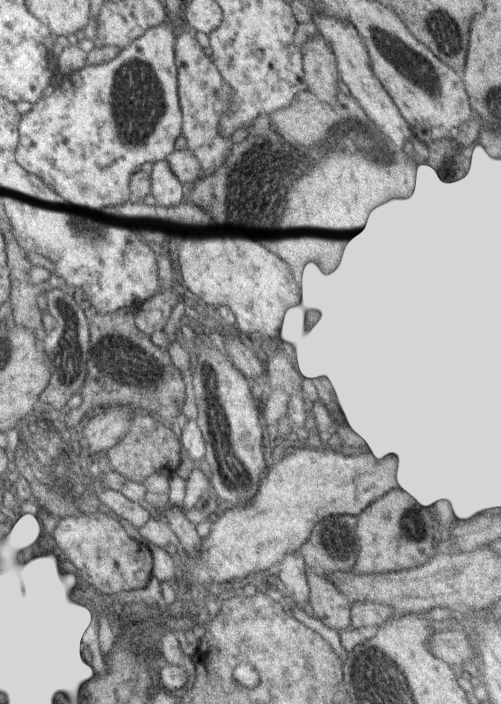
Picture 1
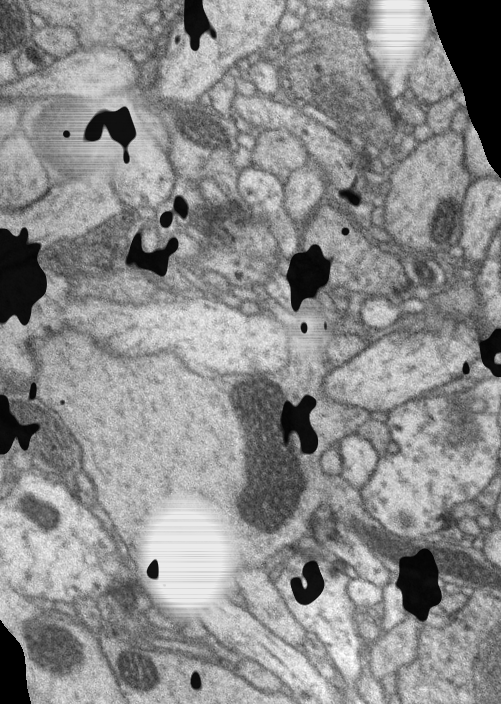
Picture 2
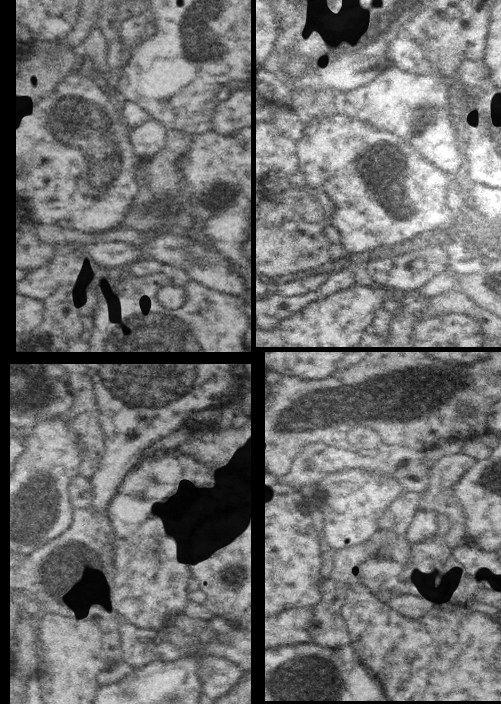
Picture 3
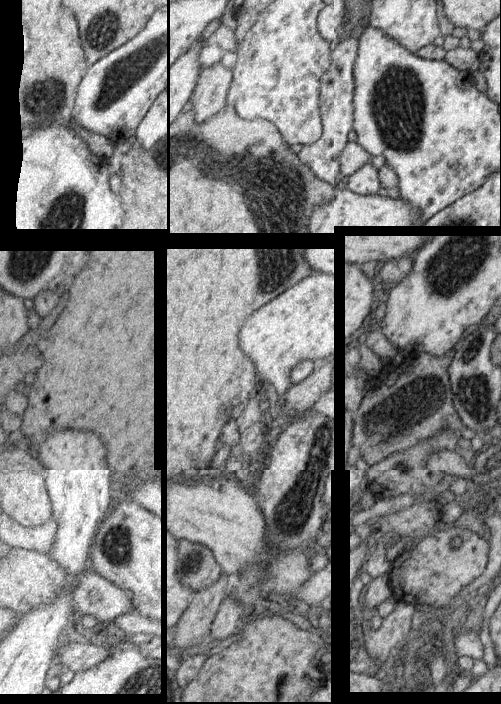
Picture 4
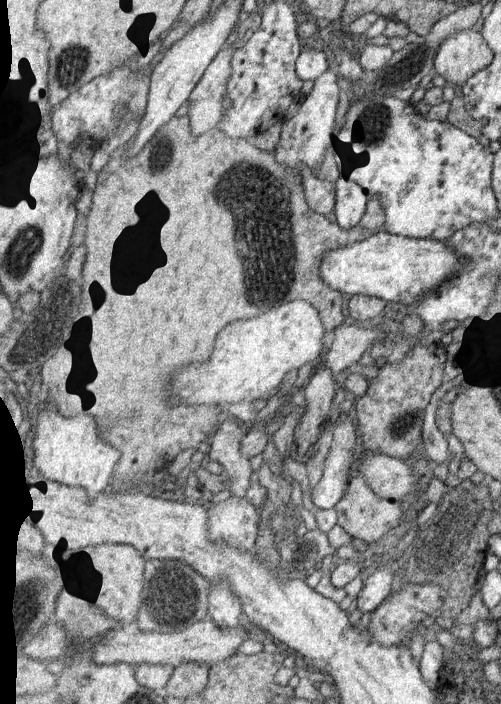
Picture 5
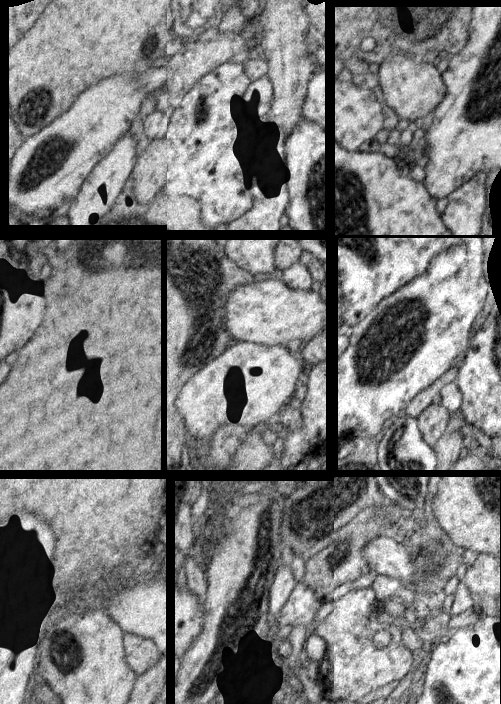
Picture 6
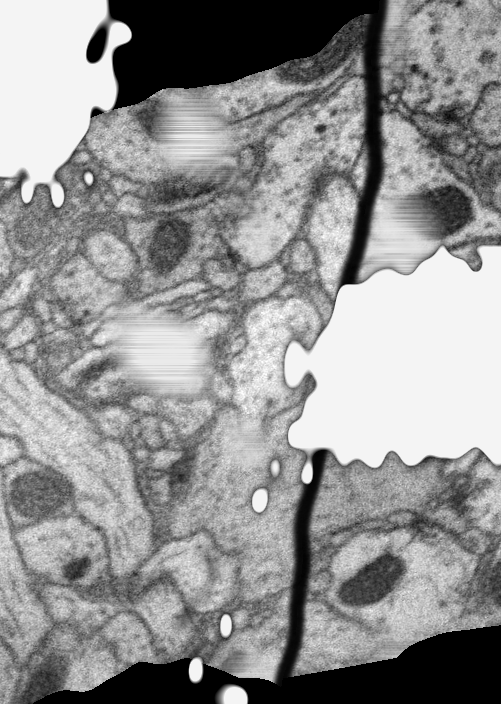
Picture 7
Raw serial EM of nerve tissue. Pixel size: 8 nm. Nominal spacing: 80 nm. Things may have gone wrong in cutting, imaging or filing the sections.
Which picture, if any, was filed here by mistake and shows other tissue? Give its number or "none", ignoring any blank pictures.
3

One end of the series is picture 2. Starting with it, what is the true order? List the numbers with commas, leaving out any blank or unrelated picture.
2, 5, 7, 1, 4, 6

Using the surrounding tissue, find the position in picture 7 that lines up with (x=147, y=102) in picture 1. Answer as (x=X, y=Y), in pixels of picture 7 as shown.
(x=432, y=220)

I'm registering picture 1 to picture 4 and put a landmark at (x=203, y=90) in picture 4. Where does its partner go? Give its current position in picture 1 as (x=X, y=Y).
(x=333, y=78)

